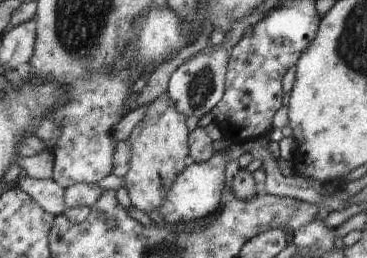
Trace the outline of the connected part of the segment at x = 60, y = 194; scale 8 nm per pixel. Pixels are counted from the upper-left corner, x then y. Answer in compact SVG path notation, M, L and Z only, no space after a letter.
M27 176L17 179L16 186L29 194L36 204L55 217L62 215L66 209L65 190L52 178L38 180Z

